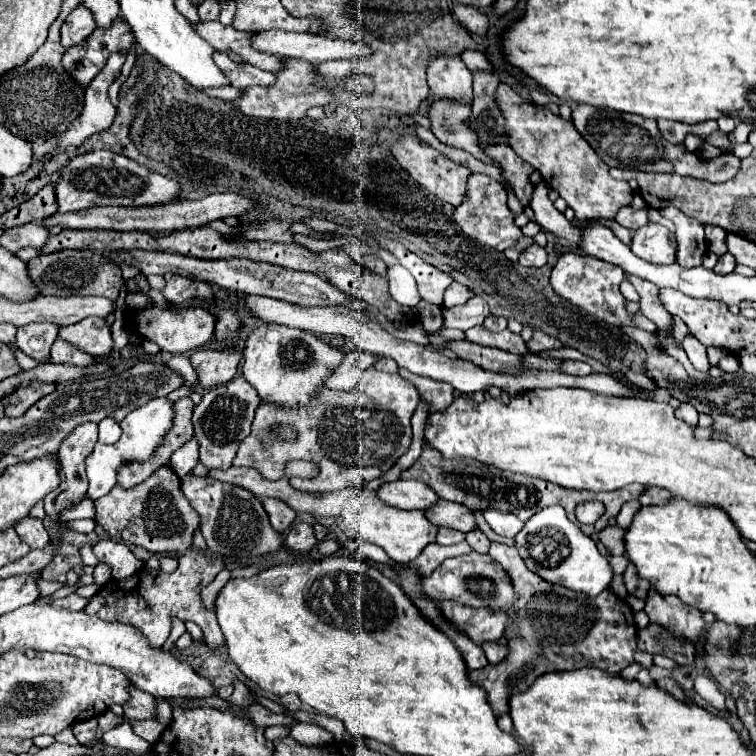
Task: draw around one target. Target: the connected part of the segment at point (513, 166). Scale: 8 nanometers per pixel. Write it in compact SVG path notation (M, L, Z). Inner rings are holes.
M492 145L492 149L488 149L486 153L500 163L502 173L510 181L516 197L520 199L522 205L526 205L528 203L528 163L520 159L508 145Z

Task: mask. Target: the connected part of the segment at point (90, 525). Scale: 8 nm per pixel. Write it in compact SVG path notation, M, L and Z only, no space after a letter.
M83 519L69 521L67 522L67 526L69 527L70 530L87 534L94 530L95 523L93 523L93 519Z

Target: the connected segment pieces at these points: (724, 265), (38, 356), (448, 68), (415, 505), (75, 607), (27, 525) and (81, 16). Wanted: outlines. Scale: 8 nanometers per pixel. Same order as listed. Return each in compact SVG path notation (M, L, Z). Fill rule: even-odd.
M724 253L722 257L719 257L718 263L716 263L716 267L714 267L714 271L726 275L734 271L736 264L736 260L732 253Z
M29 323L17 328L16 345L38 363L46 363L50 347L56 341L56 324ZM54 329L54 331L50 331Z
M440 57L428 67L428 85L436 99L452 99L460 105L472 101L472 73L460 57Z
M392 481L392 483L382 483L376 491L378 499L386 505L398 507L398 509L428 509L432 501L436 501L436 493L428 489L422 481Z
M68 595L64 599L56 599L52 601L54 607L62 607L62 609L68 609L68 611L82 611L86 605L88 605L88 599L84 597L78 597L78 595Z
M30 519L22 521L20 525L16 525L16 533L20 535L20 539L30 547L30 549L44 549L52 543L48 531L42 525L42 519Z
M78 5L62 25L62 45L72 47L76 43L82 43L94 29L96 29L96 19L92 11L86 9L84 5Z

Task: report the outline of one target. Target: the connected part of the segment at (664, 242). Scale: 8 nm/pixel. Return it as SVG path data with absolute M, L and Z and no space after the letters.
M646 223L634 231L632 253L654 265L676 263L676 235L658 223Z

